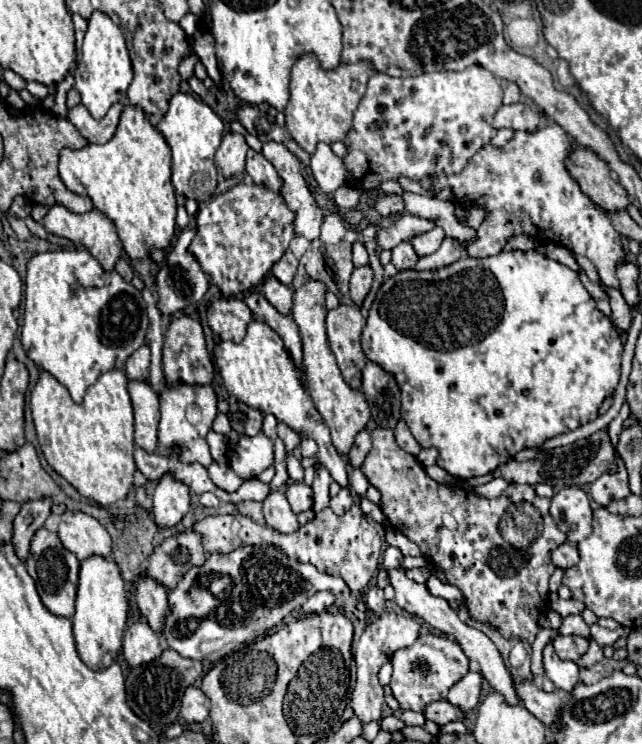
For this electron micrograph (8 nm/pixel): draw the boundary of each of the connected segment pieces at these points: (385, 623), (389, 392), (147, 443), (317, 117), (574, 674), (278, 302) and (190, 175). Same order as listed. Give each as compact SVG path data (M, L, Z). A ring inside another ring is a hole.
M382 612L374 622L368 622L368 626L364 628L364 632L360 636L360 642L354 650L358 678L356 678L352 698L350 698L354 714L360 716L362 724L368 724L372 720L380 720L380 714L382 714L382 708L384 708L384 692L382 692L382 684L378 682L380 666L386 664L396 650L412 646L416 642L416 638L420 636L420 628L422 626L416 620L398 616L394 612Z
M368 362L362 376L362 394L370 406L372 420L380 428L396 428L400 420L400 388L394 376L386 374L378 364Z
M128 382L128 394L134 412L134 442L146 452L158 448L158 424L160 420L159 396L146 382Z
M302 54L298 58L298 62L292 66L290 100L284 108L284 116L288 134L302 150L314 154L318 142L332 144L336 140L346 138L352 128L352 114L366 92L366 84L372 72L374 68L368 60L360 60L356 64L340 62L336 68L326 70L320 66L314 54Z
M548 644L544 648L544 668L546 668L546 676L554 682L554 686L558 690L564 690L566 694L572 694L574 686L580 682L578 666L574 662L560 660L556 656L552 644Z
M268 276L262 284L262 294L266 296L266 300L280 312L290 316L292 314L292 304L294 304L294 292L280 284L280 280L276 280L274 276Z
M178 92L176 96L172 96L170 108L156 128L162 132L162 136L172 148L172 184L176 192L196 202L204 202L206 198L210 198L216 190L216 178L218 178L214 154L222 140L222 130L224 130L222 120L200 98Z

